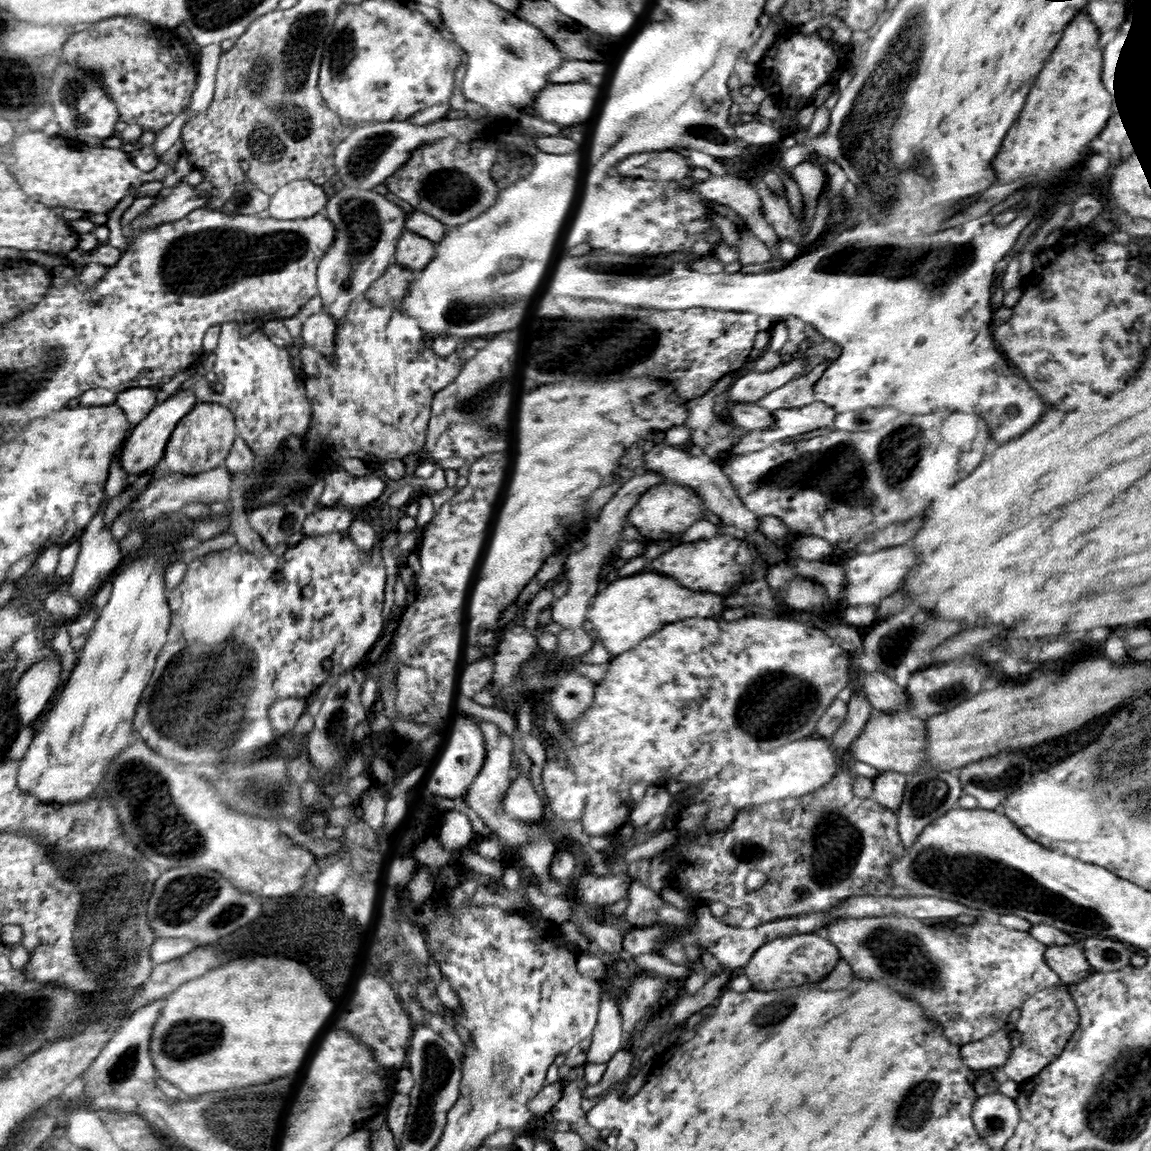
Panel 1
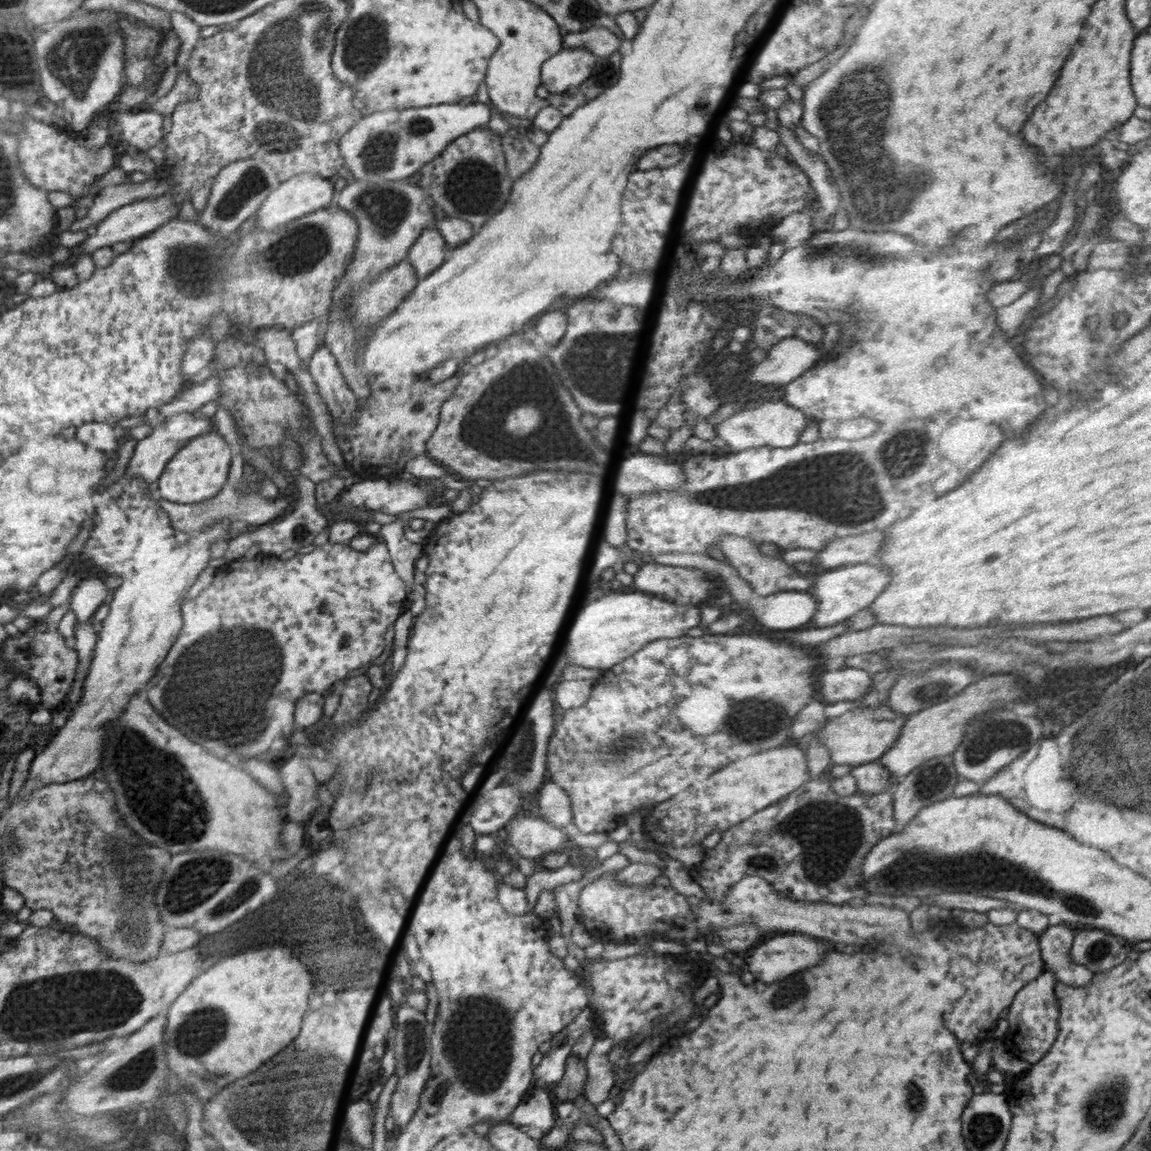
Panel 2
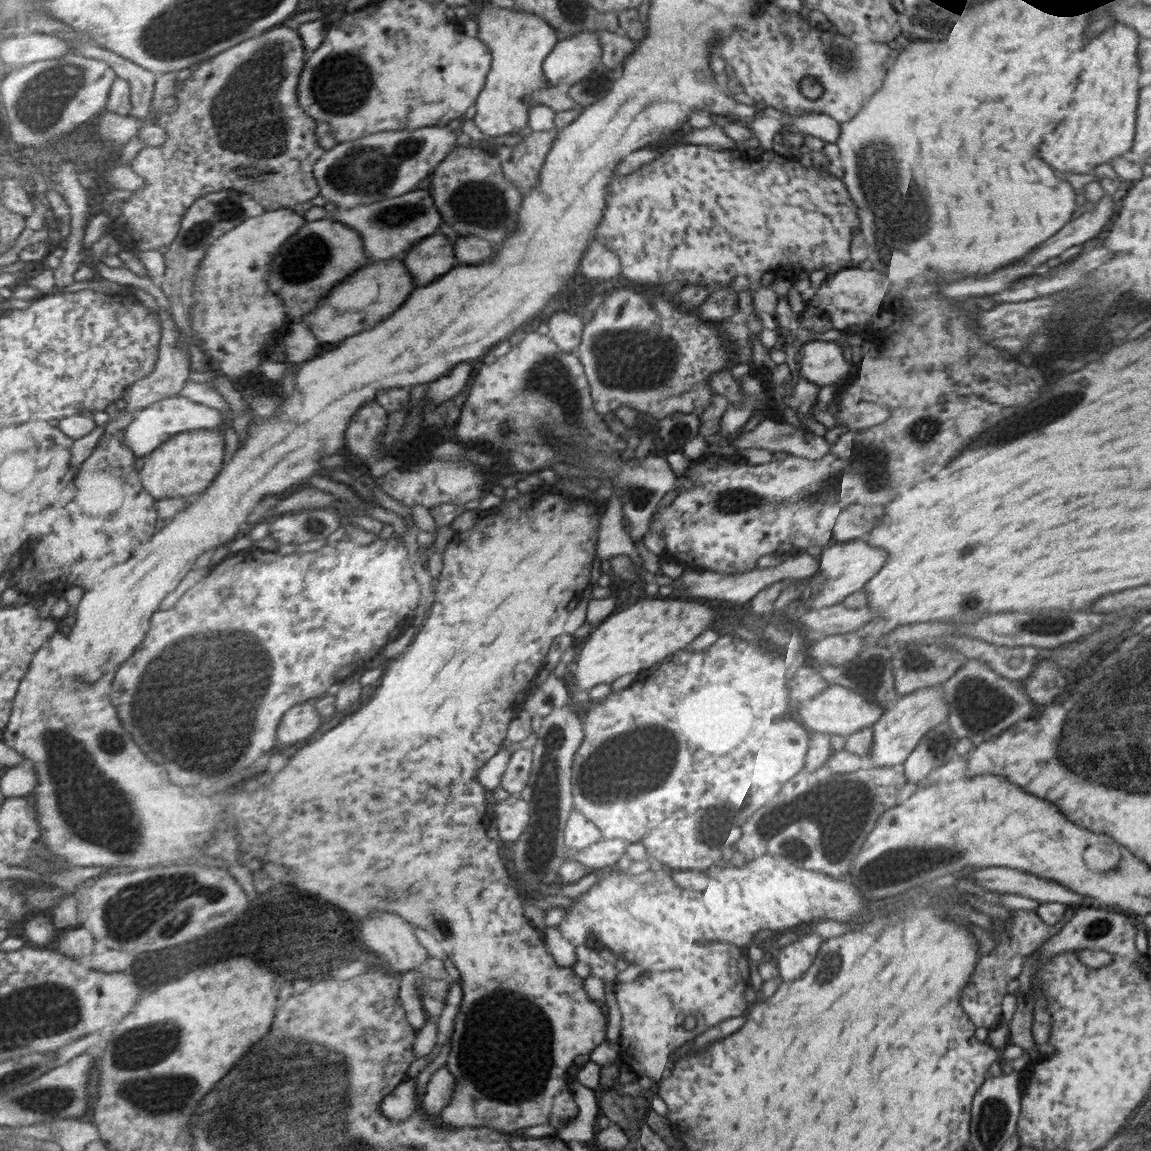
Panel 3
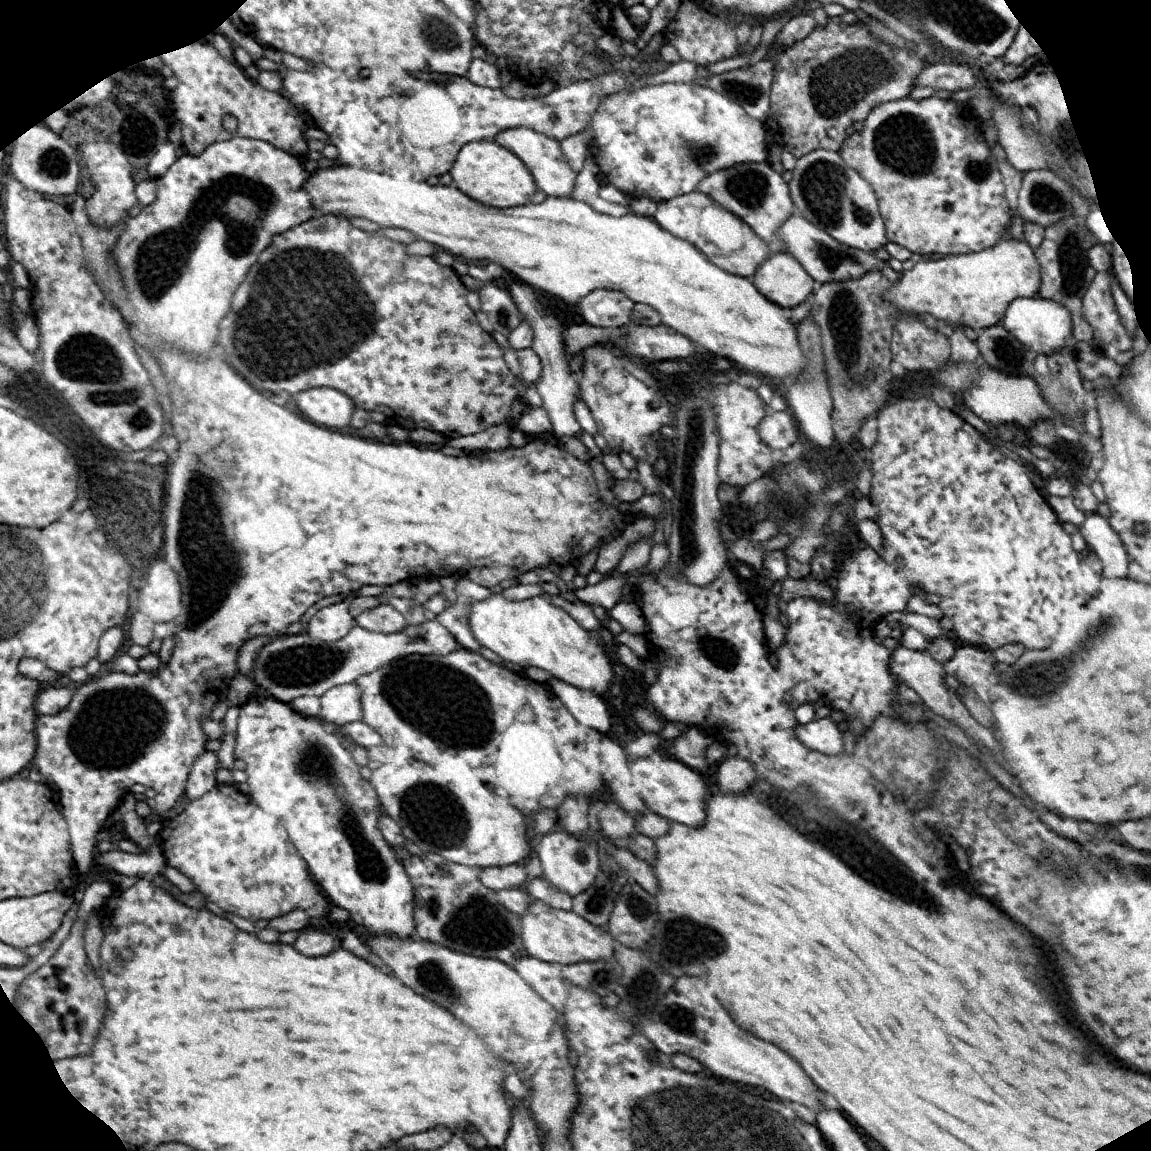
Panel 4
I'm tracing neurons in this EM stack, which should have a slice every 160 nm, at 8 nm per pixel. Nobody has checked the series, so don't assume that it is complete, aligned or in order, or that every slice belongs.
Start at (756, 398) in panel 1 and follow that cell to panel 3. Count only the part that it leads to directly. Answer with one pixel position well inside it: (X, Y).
(824, 366)

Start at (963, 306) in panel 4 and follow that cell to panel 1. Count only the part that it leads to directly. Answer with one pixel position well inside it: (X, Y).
(508, 50)

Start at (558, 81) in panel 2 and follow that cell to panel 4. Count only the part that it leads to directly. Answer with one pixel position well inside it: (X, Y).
(1044, 327)

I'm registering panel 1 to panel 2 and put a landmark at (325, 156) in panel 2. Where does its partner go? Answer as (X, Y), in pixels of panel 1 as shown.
(309, 169)

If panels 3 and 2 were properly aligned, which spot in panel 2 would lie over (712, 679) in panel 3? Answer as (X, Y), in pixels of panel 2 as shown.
(693, 674)

